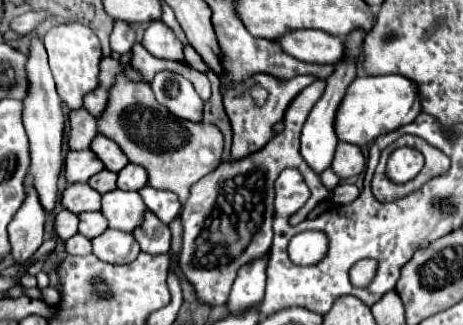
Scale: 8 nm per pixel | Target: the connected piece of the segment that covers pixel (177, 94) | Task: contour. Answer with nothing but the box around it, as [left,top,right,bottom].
[150,71,204,123]

